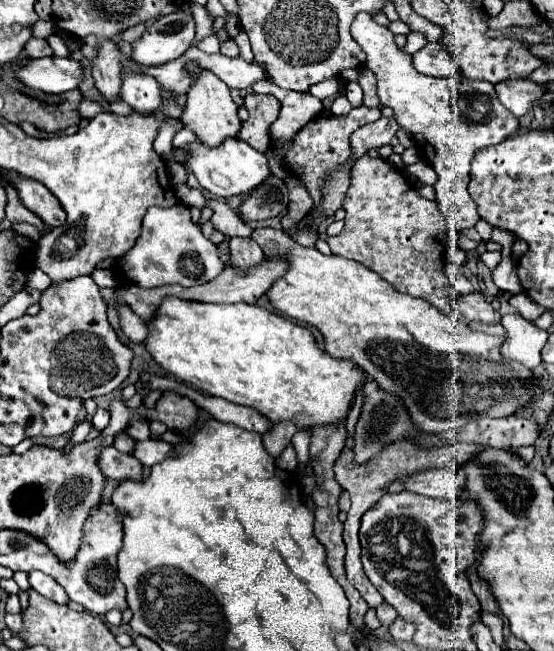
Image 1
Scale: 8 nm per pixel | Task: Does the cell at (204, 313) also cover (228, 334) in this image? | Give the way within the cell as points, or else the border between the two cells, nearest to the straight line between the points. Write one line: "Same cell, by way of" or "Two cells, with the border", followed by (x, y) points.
Same cell, by way of (213, 328)

